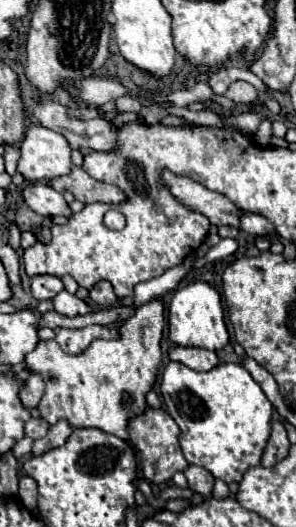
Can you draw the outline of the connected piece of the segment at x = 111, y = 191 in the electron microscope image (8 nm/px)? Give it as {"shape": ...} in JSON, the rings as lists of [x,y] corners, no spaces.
{"shape":[[[73,166],[73,172],[69,176],[49,180],[47,184],[51,188],[55,188],[57,192],[69,190],[75,196],[75,200],[79,200],[83,204],[91,204],[91,202],[119,204],[125,198],[117,186],[93,180],[83,168],[77,168],[77,166]]]}

